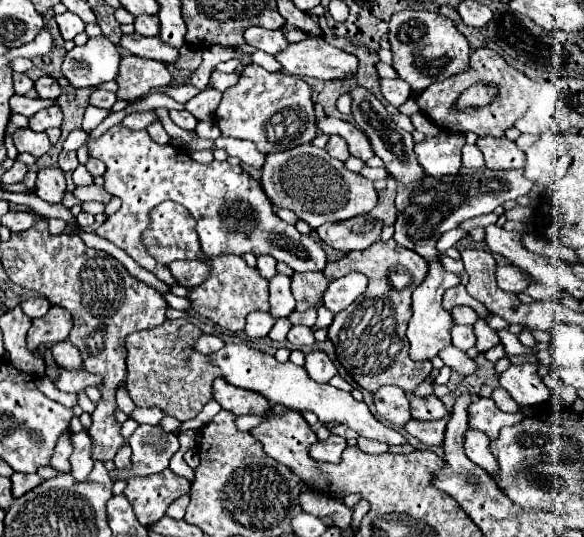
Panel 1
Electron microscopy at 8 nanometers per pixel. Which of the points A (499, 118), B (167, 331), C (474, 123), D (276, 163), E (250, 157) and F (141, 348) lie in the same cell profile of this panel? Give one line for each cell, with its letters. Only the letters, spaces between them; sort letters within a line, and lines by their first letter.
A C
B F
D
E

